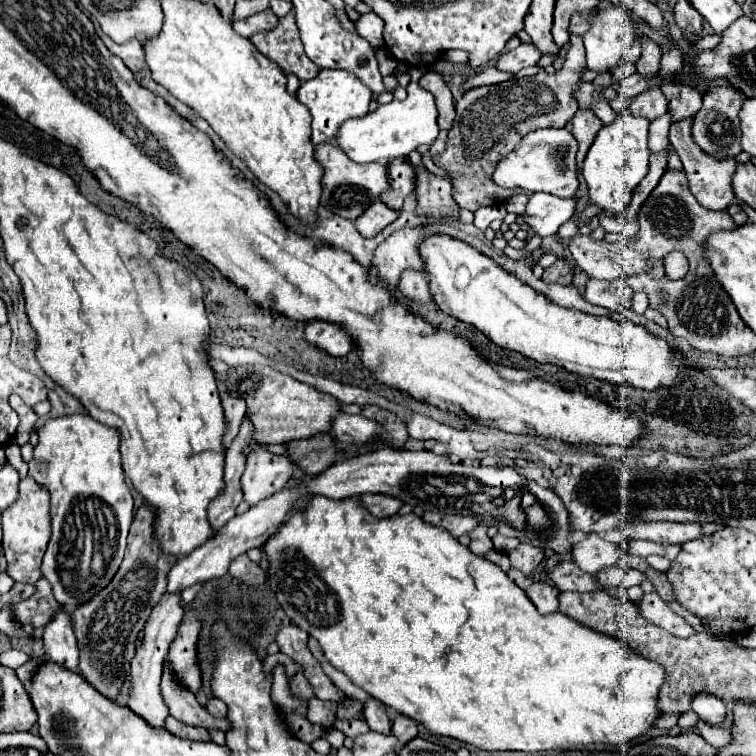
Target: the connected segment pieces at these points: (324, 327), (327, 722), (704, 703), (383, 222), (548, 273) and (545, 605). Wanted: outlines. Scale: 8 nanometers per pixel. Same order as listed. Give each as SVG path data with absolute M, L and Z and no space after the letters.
M309 322L305 326L303 338L311 346L321 348L327 354L333 354L335 358L347 356L347 352L353 348L347 332L341 326L331 324L331 322Z
M311 698L307 718L309 718L309 722L319 724L319 726L333 726L335 710L337 710L335 702L323 702L319 698Z
M695 694L691 708L701 716L703 722L711 726L719 726L725 720L725 702L711 694Z
M381 200L373 202L373 206L369 206L369 210L365 210L365 214L361 214L361 218L355 220L355 228L365 236L365 238L373 238L379 230L383 230L387 224L391 224L397 218L397 210L389 210L389 206L385 206Z
M557 258L555 264L545 268L543 280L545 282L555 282L555 284L571 284L571 280L573 280L573 266L567 264L563 258Z
M533 582L525 594L531 598L531 602L537 606L541 614L551 614L559 610L559 590L545 582Z

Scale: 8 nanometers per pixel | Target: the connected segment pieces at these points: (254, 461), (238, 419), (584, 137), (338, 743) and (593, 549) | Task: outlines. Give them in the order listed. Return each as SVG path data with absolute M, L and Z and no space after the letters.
M259 448L247 458L245 474L241 478L243 498L249 504L257 504L259 500L283 490L291 476L293 464L287 456L275 456Z
M229 394L221 396L221 404L223 404L223 412L225 412L225 422L227 422L227 432L225 432L225 440L223 440L223 446L227 450L231 446L231 442L233 442L233 438L239 432L239 426L243 422L247 406L245 406L243 400L231 398Z
M581 108L575 116L573 116L573 120L571 120L571 132L573 132L573 136L577 138L577 142L579 142L579 152L577 152L577 166L581 168L583 166L583 158L585 158L585 154L587 154L587 150L589 150L589 146L593 144L593 140L595 140L595 134L601 130L601 120L587 108Z
M330 727L327 729L322 738L326 739L332 746L332 748L338 749L343 746L343 740L345 735L335 727Z
M589 534L585 540L575 544L571 552L573 564L593 576L605 570L605 566L613 566L621 556L619 544L605 542L599 538L599 534Z

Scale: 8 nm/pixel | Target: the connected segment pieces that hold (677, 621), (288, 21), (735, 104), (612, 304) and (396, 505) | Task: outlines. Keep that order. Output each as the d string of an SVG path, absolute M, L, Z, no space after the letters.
M657 592L643 594L643 598L637 602L637 606L645 620L653 622L655 626L661 626L669 634L673 634L677 638L689 638L693 634L693 628L683 618L679 618L669 608L669 604L657 596Z
M293 10L279 18L279 24L271 32L257 32L249 38L253 46L271 58L285 74L295 74L301 80L311 80L319 74L319 68L305 56L299 40L299 30L293 20Z
M729 84L713 86L707 94L703 94L703 106L695 114L691 124L691 136L697 142L701 150L705 150L711 158L725 160L735 158L741 152L741 122L739 122L739 110L745 102L745 96L735 90Z
M619 278L613 282L601 282L601 280L589 280L585 294L583 294L591 304L603 306L613 312L625 312L631 308L631 296L633 290L629 284Z
M365 494L361 498L361 504L375 516L375 518L387 518L397 514L397 510L403 506L401 500L385 494Z

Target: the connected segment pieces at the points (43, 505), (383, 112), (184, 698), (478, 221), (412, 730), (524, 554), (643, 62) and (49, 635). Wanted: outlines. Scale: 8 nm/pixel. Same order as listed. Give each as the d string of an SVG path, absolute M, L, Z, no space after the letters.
M21 478L19 498L3 512L3 552L7 560L7 574L15 582L35 584L41 574L41 558L45 554L49 534L49 494L33 478Z
M411 68L409 76L411 76L411 84L407 86L405 100L393 100L389 104L381 104L377 110L367 112L363 118L353 118L353 120L341 124L341 130L337 132L335 142L353 162L387 164L393 158L407 156L421 144L431 146L433 140L437 138L439 126L437 126L437 108L435 108L433 94L423 90L417 84L417 80L419 80L417 68Z
M165 668L163 670L163 678L161 678L161 694L163 694L163 700L169 708L169 714L185 724L191 724L191 726L201 726L201 728L217 728L217 730L231 730L231 722L227 718L219 720L219 718L213 718L203 706L197 704L197 698L195 694L191 694L187 688L183 688L181 684L177 684L169 670Z
M483 206L483 208L475 210L473 214L475 214L473 224L479 230L487 230L493 220L503 220L505 214L507 214L507 210L505 210L505 206Z
M393 712L391 718L395 718L395 720L393 720L393 730L391 730L391 734L399 740L401 746L405 746L409 740L413 740L413 738L417 736L417 722L413 722L411 718L401 716L401 714L397 714L397 712Z
M519 544L511 552L507 552L507 556L511 560L511 566L525 574L531 574L539 566L539 562L545 558L543 550L537 546L531 546L531 544Z
M641 36L641 48L643 48L643 54L641 58L635 62L637 66L637 72L645 74L645 76L655 76L659 72L659 60L661 60L661 48L651 42L647 36Z
M59 610L43 632L45 656L67 670L79 672L79 650L67 610Z

